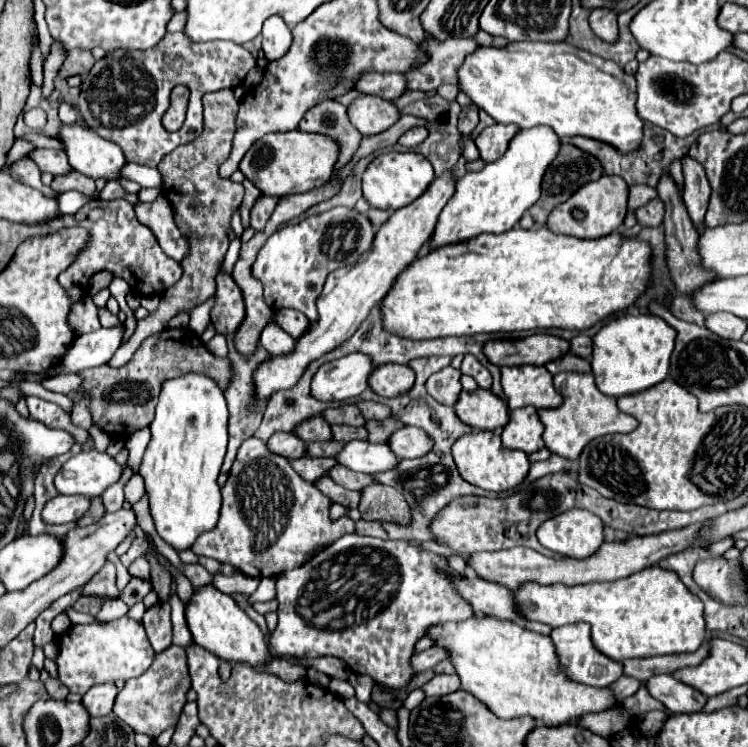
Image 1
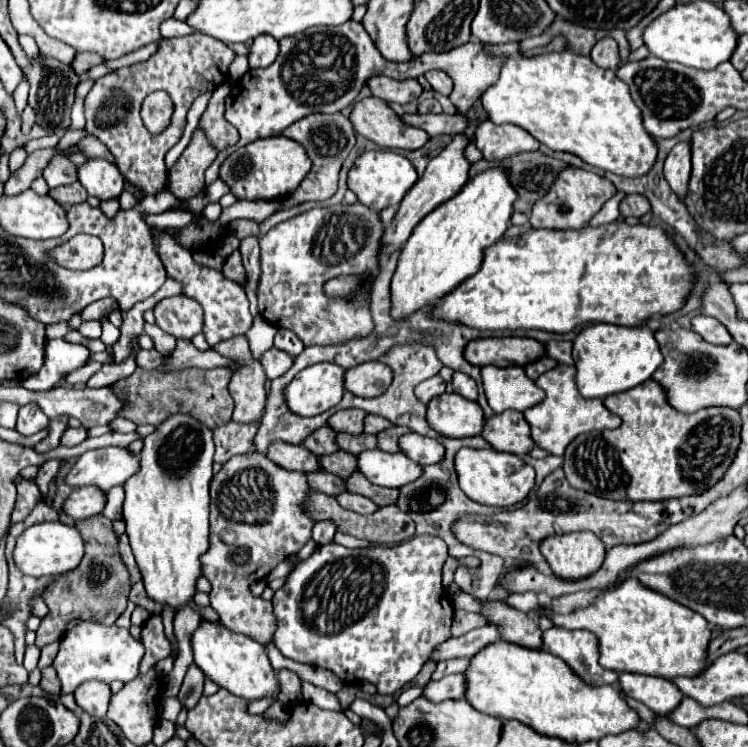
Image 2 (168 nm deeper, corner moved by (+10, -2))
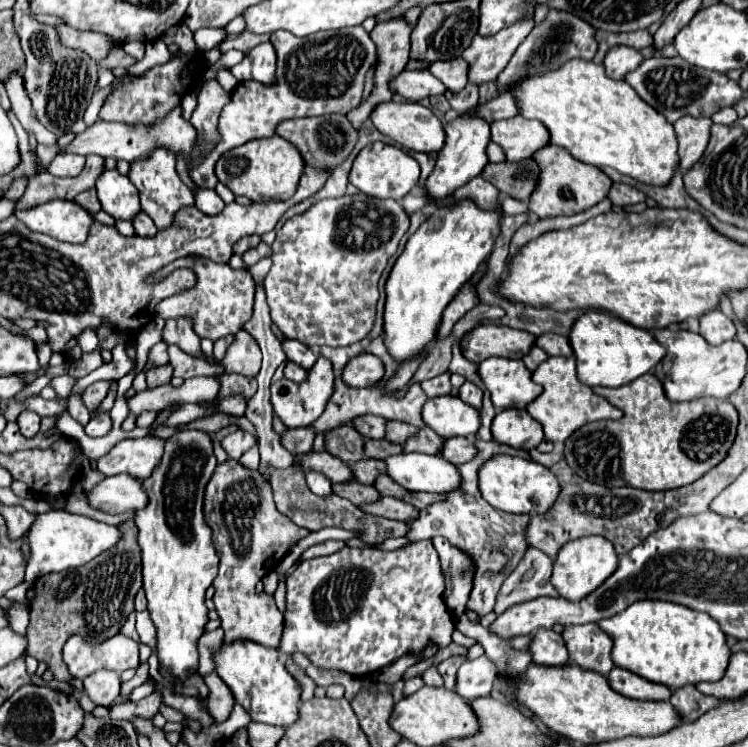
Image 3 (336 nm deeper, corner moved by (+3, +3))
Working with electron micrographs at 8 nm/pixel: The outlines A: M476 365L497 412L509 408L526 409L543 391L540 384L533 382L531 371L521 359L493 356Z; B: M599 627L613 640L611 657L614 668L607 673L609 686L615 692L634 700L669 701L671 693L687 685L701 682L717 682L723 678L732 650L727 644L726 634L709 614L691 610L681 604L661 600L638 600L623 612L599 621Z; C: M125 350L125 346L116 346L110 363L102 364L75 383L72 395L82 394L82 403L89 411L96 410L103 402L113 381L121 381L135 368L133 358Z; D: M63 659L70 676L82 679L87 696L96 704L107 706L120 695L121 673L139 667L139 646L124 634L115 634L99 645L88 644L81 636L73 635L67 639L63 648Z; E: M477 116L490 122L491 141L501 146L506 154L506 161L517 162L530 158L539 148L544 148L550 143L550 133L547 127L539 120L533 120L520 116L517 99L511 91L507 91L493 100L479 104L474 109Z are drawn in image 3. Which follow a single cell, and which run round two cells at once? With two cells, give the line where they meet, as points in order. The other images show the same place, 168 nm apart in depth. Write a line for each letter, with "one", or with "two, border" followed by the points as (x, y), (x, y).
A: one
B: two, border (614, 666), (617, 665), (628, 669), (641, 677), (655, 683), (661, 683), (672, 690)
C: two, border (112, 381), (105, 379), (94, 381), (80, 393)
D: two, border (120, 674), (117, 671), (101, 668), (89, 673), (82, 679)
E: two, border (519, 115), (496, 119), (490, 123)

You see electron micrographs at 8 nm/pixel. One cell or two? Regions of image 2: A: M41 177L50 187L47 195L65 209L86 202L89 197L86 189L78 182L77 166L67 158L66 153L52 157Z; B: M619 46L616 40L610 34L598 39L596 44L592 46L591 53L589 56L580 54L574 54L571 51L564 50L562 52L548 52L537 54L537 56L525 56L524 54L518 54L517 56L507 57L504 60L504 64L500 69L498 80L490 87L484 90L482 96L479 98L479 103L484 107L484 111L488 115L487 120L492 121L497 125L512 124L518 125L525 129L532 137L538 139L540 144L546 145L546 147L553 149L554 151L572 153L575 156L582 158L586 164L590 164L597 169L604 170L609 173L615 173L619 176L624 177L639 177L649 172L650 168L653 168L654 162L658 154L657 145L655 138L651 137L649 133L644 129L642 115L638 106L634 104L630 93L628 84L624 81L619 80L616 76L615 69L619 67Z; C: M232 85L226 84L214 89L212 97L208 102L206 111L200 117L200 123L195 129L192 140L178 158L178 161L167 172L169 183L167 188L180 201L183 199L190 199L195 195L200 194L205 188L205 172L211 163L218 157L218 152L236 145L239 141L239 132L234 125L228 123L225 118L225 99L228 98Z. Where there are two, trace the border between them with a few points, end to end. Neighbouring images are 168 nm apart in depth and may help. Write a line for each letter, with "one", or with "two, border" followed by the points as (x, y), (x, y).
A: two, border (77, 180), (70, 184), (50, 188)
B: two, border (589, 55), (599, 66), (614, 71)
C: two, border (198, 128), (203, 132), (208, 142), (218, 151)

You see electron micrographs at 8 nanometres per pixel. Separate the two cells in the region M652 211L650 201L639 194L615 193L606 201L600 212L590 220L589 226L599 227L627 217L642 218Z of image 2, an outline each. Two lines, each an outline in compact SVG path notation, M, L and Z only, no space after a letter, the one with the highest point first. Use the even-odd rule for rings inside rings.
M617 191L609 201L606 201L605 205L600 209L600 212L594 215L590 220L589 226L599 227L600 225L607 225L607 223L612 223L621 219L619 206L625 197L627 197L626 193Z
M627 194L627 197L623 198L619 206L621 219L627 217L638 217L640 219L651 211L650 201L639 194Z

